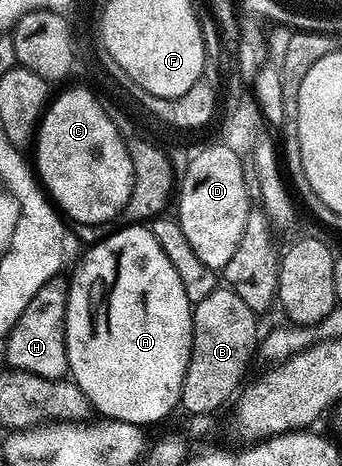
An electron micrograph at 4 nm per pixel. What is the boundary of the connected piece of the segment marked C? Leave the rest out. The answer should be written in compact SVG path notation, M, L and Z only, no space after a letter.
M67 89L57 97L48 104L33 142L33 165L38 180L50 200L68 218L71 216L72 222L80 225L107 225L114 217L118 218L122 214L125 203L129 203L129 195L135 189L135 172L126 143L106 108L102 104L99 106L98 99L89 90Z

